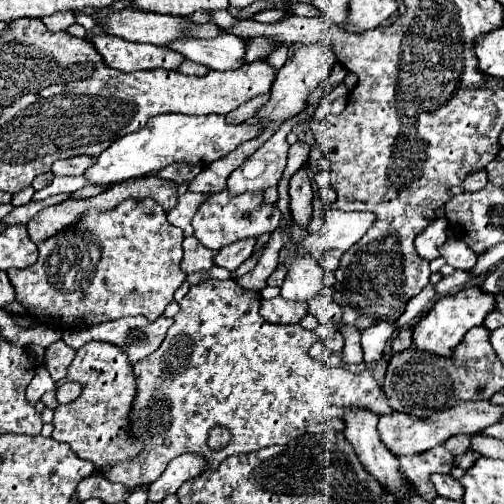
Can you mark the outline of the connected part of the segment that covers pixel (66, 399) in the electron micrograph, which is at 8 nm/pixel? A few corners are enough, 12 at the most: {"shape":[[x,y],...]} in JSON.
{"shape":[[68,381],[58,387],[58,403],[70,403],[82,393],[82,385]]}

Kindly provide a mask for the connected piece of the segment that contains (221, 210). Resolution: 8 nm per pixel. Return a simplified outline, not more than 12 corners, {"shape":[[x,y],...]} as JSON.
{"shape":[[264,191],[210,195],[192,219],[208,249],[274,233],[278,205]]}

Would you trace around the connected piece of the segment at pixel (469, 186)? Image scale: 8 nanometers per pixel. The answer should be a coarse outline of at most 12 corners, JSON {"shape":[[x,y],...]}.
{"shape":[[476,171],[460,185],[464,191],[480,191],[486,185],[486,171]]}

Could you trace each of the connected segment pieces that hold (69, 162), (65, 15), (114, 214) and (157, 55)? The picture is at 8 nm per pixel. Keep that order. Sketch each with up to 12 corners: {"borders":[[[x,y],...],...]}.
{"borders":[[[90,155],[54,161],[56,177],[84,175],[96,163]],[[72,11],[48,15],[42,23],[50,31],[66,31],[76,19]],[[150,197],[84,211],[8,269],[36,323],[156,321],[186,279]],[[88,35],[106,67],[122,73],[176,69],[176,51]]]}

